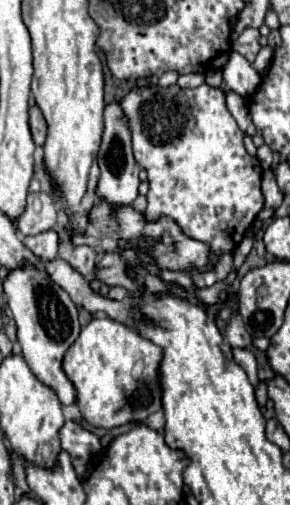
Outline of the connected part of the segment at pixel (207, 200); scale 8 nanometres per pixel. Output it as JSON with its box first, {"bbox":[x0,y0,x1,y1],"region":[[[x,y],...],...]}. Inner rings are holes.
{"bbox":[120,83,264,289],"region":[[[206,83],[196,89],[180,89],[178,85],[162,89],[158,85],[150,85],[132,89],[120,101],[120,105],[130,123],[134,157],[138,165],[148,171],[150,191],[146,217],[154,221],[160,215],[166,215],[172,221],[176,221],[186,235],[208,243],[210,249],[218,253],[220,259],[212,271],[192,273],[192,279],[198,285],[198,289],[226,279],[232,271],[234,249],[238,247],[246,229],[254,223],[258,211],[264,205],[264,197],[260,191],[262,167],[258,159],[250,157],[244,149],[244,133],[238,129],[236,121],[226,109],[226,91],[208,87]]]}

